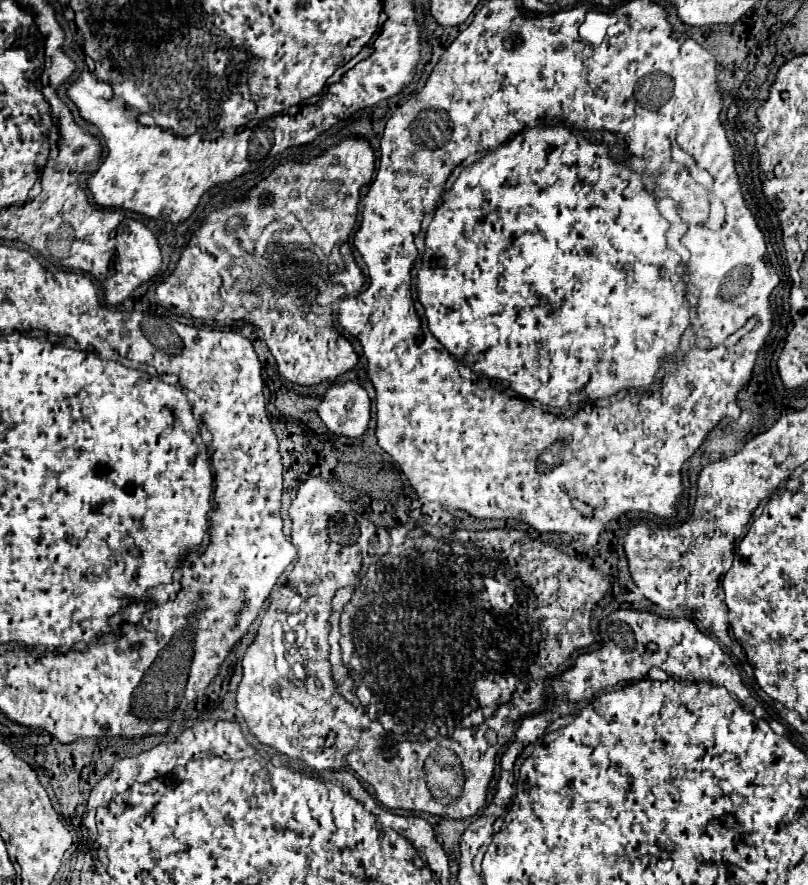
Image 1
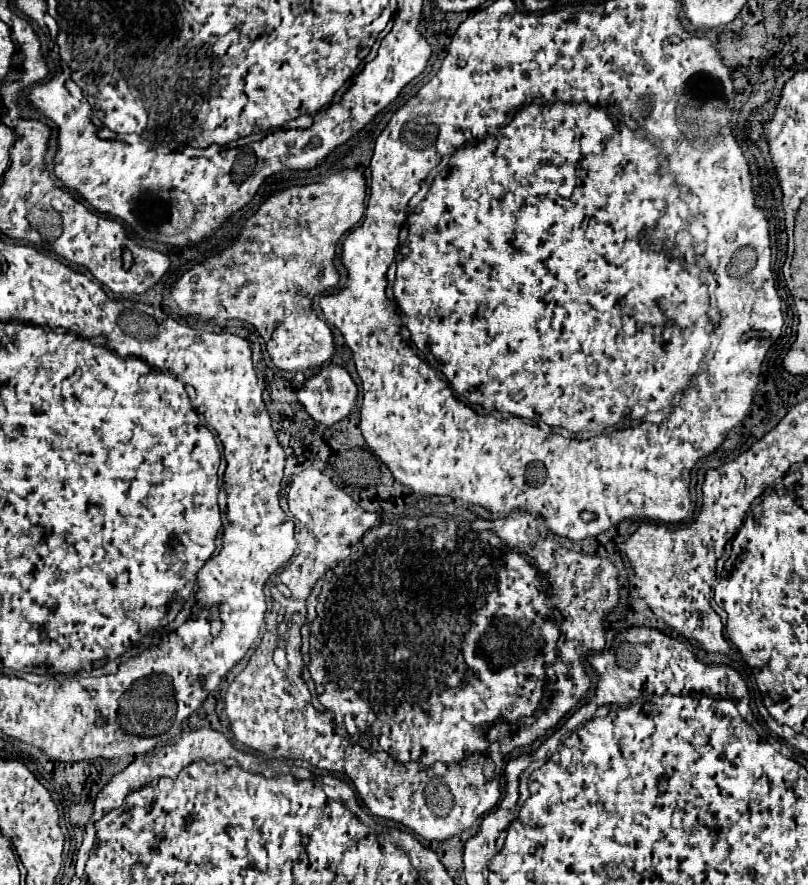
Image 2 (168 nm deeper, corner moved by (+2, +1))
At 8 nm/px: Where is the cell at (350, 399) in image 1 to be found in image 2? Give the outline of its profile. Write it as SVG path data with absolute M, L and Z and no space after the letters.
M332 363L322 365L312 377L308 377L304 381L304 385L300 389L296 389L298 403L306 409L306 413L314 421L318 421L318 423L322 423L326 427L332 427L334 423L348 417L348 413L352 411L352 407L356 403L356 395L358 395L358 389L356 389L356 383L352 381L350 373L344 367L332 365Z

